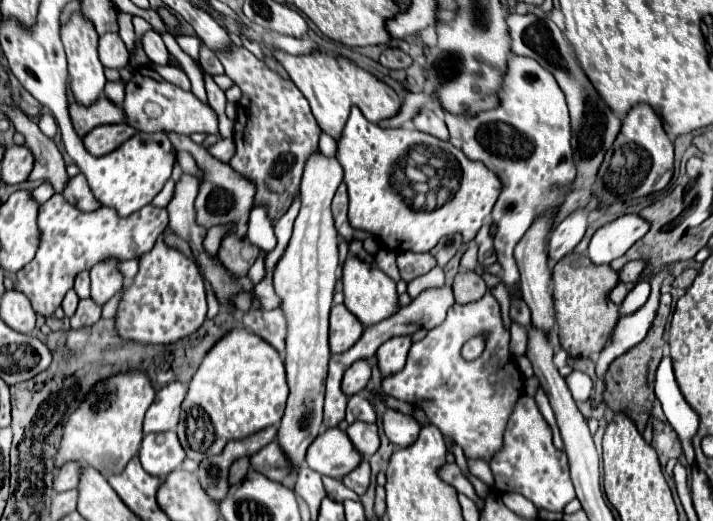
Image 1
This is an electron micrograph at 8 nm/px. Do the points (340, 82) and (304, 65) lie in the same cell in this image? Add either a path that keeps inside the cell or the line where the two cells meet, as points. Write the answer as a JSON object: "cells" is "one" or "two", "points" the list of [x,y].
{"cells":"one","points":[[314,71]]}

